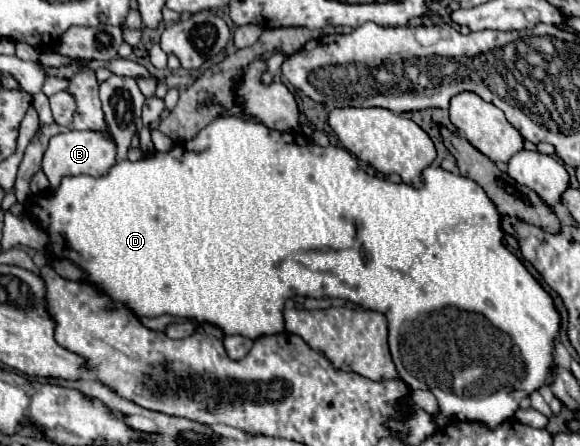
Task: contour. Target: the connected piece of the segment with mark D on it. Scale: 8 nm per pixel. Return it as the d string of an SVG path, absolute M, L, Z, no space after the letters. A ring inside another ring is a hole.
M217 117L213 123L201 129L193 141L185 143L181 151L177 151L175 145L169 153L153 153L135 163L127 159L119 161L109 169L105 177L99 179L89 175L65 177L57 191L37 195L31 201L33 207L31 209L27 207L27 211L49 233L51 237L49 249L53 252L53 257L77 263L89 275L91 283L99 285L99 289L103 289L115 301L125 303L137 315L157 317L167 313L175 317L189 317L217 325L223 329L225 335L245 335L249 339L257 339L261 335L273 335L284 331L282 311L285 299L296 294L317 299L321 297L345 299L365 309L379 311L387 317L389 323L389 349L399 377L403 377L403 381L413 391L429 389L437 397L439 413L433 415L437 427L445 427L445 423L451 423L453 419L497 427L497 423L503 423L505 419L511 419L515 415L521 399L541 389L553 375L555 363L553 349L561 331L561 315L555 309L551 295L537 283L537 279L525 269L525 265L503 245L505 233L501 228L501 215L493 201L485 195L485 191L481 191L481 187L473 183L473 179L465 179L461 175L453 175L441 167L431 165L423 171L423 181L425 185L421 189L413 189L411 185L405 183L389 183L385 177L367 175L363 167L357 163L357 159L341 147L331 145L319 147L313 145L303 135L299 145L293 133L279 133L267 129L261 123L251 123L237 117ZM189 145L195 145L195 151L189 151ZM469 313L481 313L485 319L493 323L481 323L477 315Z

